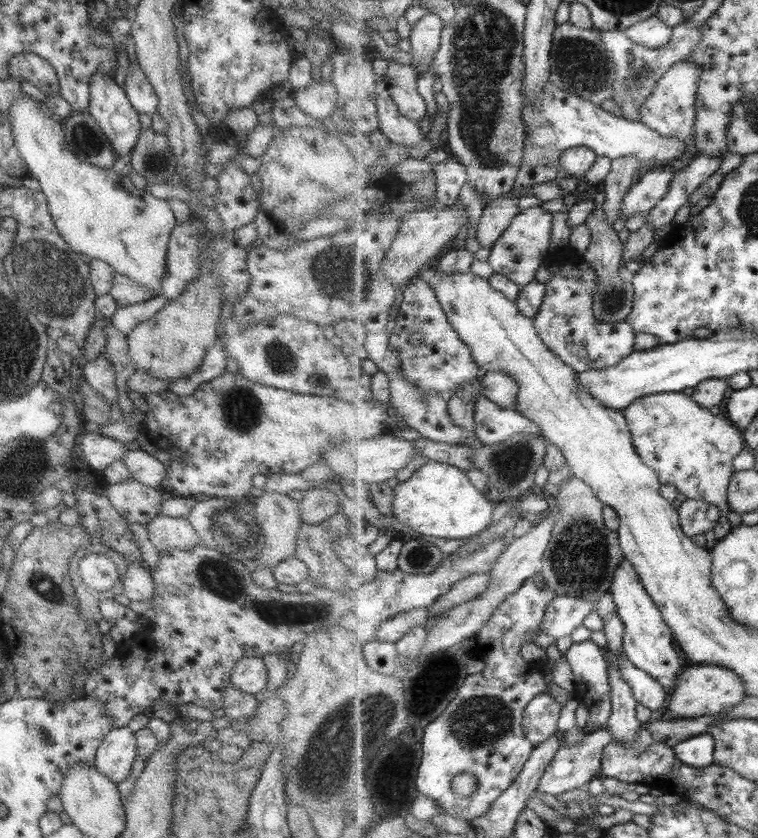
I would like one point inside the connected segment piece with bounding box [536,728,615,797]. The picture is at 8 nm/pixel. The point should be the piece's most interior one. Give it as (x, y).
(573, 767)

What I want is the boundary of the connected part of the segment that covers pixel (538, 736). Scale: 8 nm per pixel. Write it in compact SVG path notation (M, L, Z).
M543 692L529 702L524 712L524 731L537 747L556 736L562 704L550 692Z

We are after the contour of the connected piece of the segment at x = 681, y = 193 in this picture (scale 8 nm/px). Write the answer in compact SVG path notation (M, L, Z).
M703 153L695 156L687 168L679 167L673 174L669 192L649 212L645 224L651 225L655 231L672 224L681 207L688 203L691 194L721 168L721 162L721 157Z

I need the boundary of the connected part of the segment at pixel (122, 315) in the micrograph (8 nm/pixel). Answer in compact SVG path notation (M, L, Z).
M163 295L151 297L145 302L118 308L110 321L115 328L127 336L129 331L133 330L139 323L143 323L153 317L157 311L166 303L167 298Z

